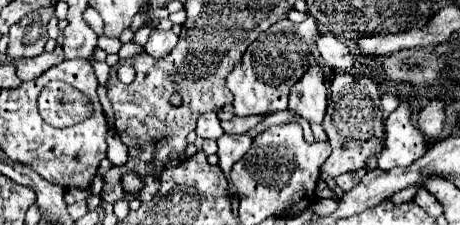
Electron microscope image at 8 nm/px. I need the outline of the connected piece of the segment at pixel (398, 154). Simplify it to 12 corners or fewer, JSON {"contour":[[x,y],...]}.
{"contour":[[410,104],[386,118],[378,168],[408,166],[430,140],[412,124]]}

